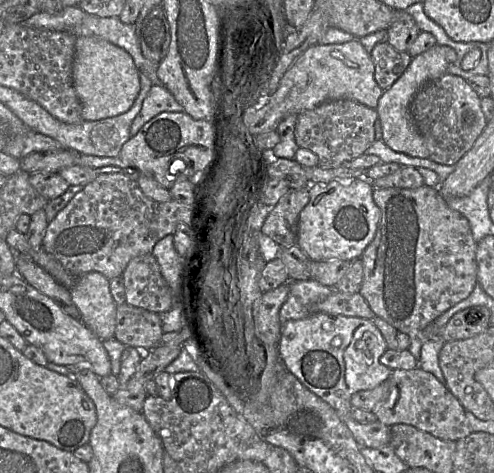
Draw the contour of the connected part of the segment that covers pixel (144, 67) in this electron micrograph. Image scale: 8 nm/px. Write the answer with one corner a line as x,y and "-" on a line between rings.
86,13
82,23
72,29
79,36
97,36
126,50
140,73
144,73
153,85
162,86
158,76
158,64
146,59
136,33
135,24
125,24
119,17
99,17

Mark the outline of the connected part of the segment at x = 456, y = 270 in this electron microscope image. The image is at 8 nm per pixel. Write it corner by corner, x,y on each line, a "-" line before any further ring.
425,184
414,189
373,187
373,200
380,209
381,217
373,240
361,255
364,272
359,293
377,317
414,337
473,291
478,283
478,241
467,218
449,207
438,187

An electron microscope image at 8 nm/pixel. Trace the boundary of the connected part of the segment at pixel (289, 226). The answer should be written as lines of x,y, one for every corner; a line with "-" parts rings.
309,187
290,189
267,215
261,233
282,248
295,245
299,214
309,199

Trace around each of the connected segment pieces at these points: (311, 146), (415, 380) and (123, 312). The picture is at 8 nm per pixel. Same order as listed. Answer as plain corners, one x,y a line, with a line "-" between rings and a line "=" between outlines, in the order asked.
354,100
325,102
298,115
295,141
299,148
307,149
317,155
319,166
335,168
366,153
367,148
376,140
377,119
376,109
=
416,367
411,370
395,369
389,377
388,397
372,411
377,421
391,427
408,424
442,440
458,441
472,432
466,410
460,401
432,373
=
127,303
117,306
113,339
145,352
158,346
163,334
160,314

